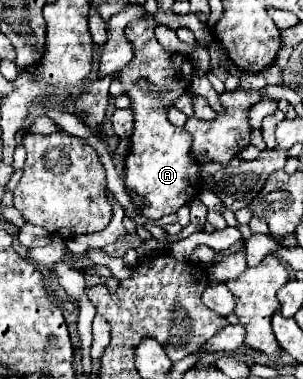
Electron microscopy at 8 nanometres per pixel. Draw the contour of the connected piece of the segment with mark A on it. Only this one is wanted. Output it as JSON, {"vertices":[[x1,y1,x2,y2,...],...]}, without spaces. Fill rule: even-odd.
{"vertices":[[151,18,135,20,125,28,125,38,133,44,133,60,119,72,123,94,131,98,131,110,135,118,133,134,129,140,129,154,125,160,125,186,147,198,147,206,141,214,149,220,159,220,167,214,175,214,189,202,201,188,199,164,191,158,193,138,185,128,177,128,169,122,167,110,191,88,195,74,193,62,181,52,165,52,155,38,157,22],[145,80,149,86,139,88,137,82]]}

